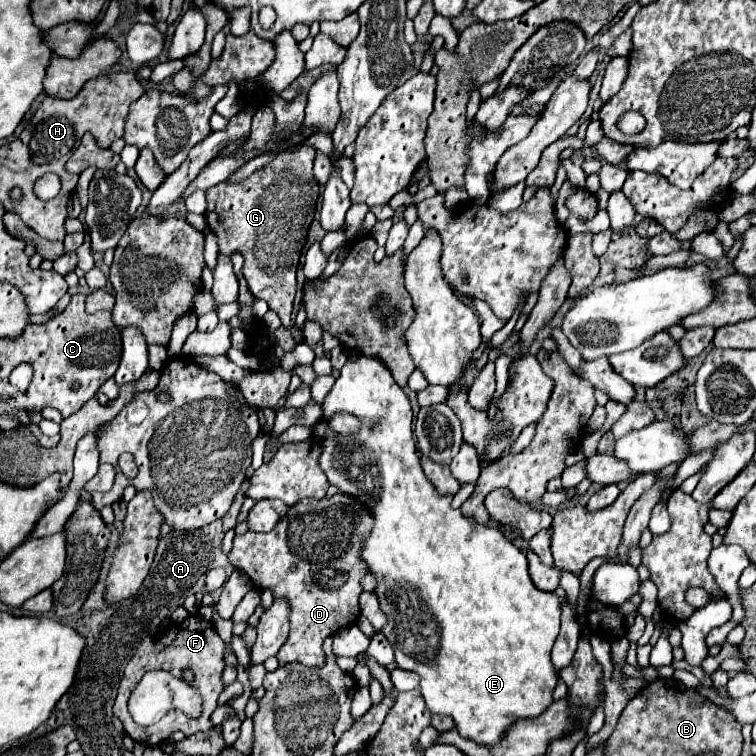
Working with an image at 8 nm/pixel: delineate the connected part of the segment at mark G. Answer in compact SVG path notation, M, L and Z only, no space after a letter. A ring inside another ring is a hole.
M298 147L294 153L282 151L270 165L258 169L246 181L236 185L220 183L206 191L206 221L218 237L220 253L240 251L244 255L242 275L250 293L264 299L288 329L292 327L290 313L296 295L298 257L320 193L318 181L312 175L314 153L314 147Z

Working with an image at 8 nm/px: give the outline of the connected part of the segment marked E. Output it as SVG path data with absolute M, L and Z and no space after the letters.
M360 355L356 359L348 359L346 365L340 369L340 377L336 379L332 391L326 395L324 411L348 411L352 415L358 415L362 419L362 429L356 435L338 435L338 437L324 437L322 447L324 453L320 455L320 467L326 473L328 481L338 485L340 491L356 495L360 501L364 501L368 505L368 509L374 515L374 529L370 533L370 537L364 541L364 551L362 557L370 567L370 573L376 575L376 597L380 601L382 611L388 617L386 627L382 629L384 635L388 637L388 641L392 643L394 651L396 651L396 663L400 665L400 669L412 669L420 675L420 691L426 699L426 707L430 709L432 715L450 715L456 723L456 729L460 731L462 737L472 739L474 743L480 745L496 745L500 743L500 739L506 735L508 727L512 723L516 723L518 719L530 719L530 717L540 717L552 703L554 703L554 687L558 683L558 671L550 659L550 651L552 645L558 637L560 631L560 599L556 593L552 591L540 591L530 575L528 575L528 561L526 555L514 547L514 543L510 539L504 539L504 535L498 531L498 527L486 527L480 525L468 517L464 517L460 513L460 509L452 509L450 501L452 495L438 495L432 487L432 483L426 479L422 467L420 467L420 459L416 455L416 441L412 437L412 411L410 411L410 401L406 397L406 393L400 389L400 385L394 381L392 373L388 371L388 367L384 367L384 363L380 363L380 359L376 357L368 357L368 355Z

